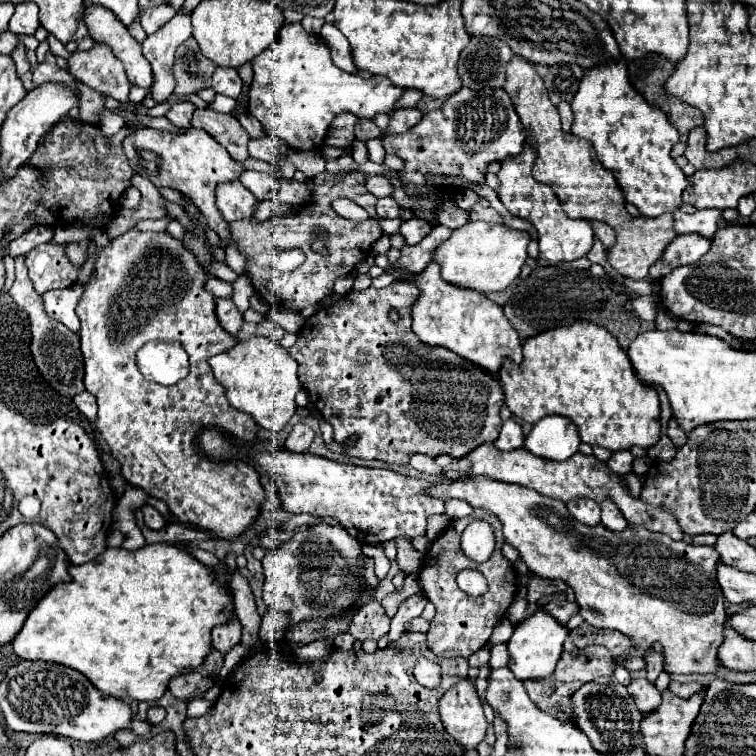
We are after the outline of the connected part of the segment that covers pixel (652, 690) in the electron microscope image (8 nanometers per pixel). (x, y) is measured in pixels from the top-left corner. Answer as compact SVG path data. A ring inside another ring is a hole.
M634 678L630 684L628 684L628 692L630 696L634 698L636 702L636 708L646 714L646 712L652 712L654 708L658 708L660 704L660 690L648 682L646 678Z

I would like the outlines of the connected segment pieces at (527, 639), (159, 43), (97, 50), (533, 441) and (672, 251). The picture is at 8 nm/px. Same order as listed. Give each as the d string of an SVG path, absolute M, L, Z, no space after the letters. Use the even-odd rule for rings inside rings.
M538 608L530 618L526 618L512 634L508 640L508 652L510 652L510 662L508 668L514 672L518 680L528 680L528 678L546 678L550 672L554 672L554 664L558 662L562 654L562 644L568 638L570 630L562 626L554 616L550 616L544 608Z
M178 10L176 16L164 24L156 34L146 36L142 42L144 56L150 60L154 70L154 84L150 88L150 94L156 102L164 102L174 92L174 76L172 76L172 64L176 48L192 34L192 22L190 12Z
M96 42L94 48L82 52L82 50L76 50L72 52L72 56L68 58L68 72L80 80L82 84L114 98L114 100L120 100L120 102L126 102L128 100L128 90L130 90L130 82L126 80L126 72L124 72L124 66L120 64L118 58L114 58L112 50L108 44L102 44L102 42Z
M546 416L546 420L534 424L526 436L524 448L540 458L566 460L578 452L580 442L574 422L566 420L566 416Z
M682 234L678 236L662 254L662 258L650 268L650 276L654 280L664 278L672 268L686 266L686 264L696 264L708 250L710 250L712 240L700 236L700 234Z

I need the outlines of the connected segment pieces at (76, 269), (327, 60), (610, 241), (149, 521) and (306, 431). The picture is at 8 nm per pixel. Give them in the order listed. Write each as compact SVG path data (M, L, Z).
M44 242L26 254L26 266L34 290L44 294L54 288L70 288L78 282L82 266L76 266L66 256L66 244Z
M284 24L278 40L260 52L252 60L254 78L250 84L250 114L262 124L265 133L269 136L284 140L294 150L318 150L324 144L326 132L338 114L352 114L358 120L374 120L376 114L392 114L396 110L398 100L406 92L390 84L384 76L362 78L358 74L348 74L340 70L332 58L328 46L320 40L318 34L308 34L302 24Z
M592 222L592 228L594 228L596 238L602 240L604 248L612 248L612 246L614 246L614 242L616 242L616 232L614 232L612 226L608 226L608 224L604 224L604 222Z
M144 504L144 506L142 506L142 514L144 514L144 522L146 522L148 528L152 528L152 530L160 530L160 528L166 526L166 520L160 516L160 512L158 512L156 508Z
M300 422L300 424L296 424L296 426L292 428L290 436L286 438L286 448L288 448L290 452L306 452L306 450L310 448L312 440L314 440L312 428L310 428L308 424Z

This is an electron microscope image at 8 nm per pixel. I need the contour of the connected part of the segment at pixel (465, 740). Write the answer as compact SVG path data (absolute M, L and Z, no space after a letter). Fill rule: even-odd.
M468 678L458 680L446 690L440 698L438 710L444 728L464 748L476 748L478 742L484 740L488 722L476 686Z

